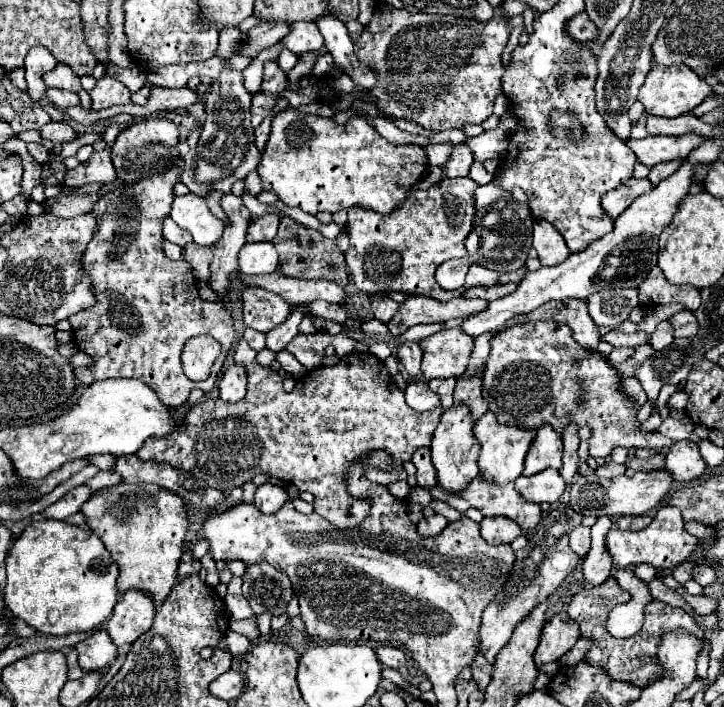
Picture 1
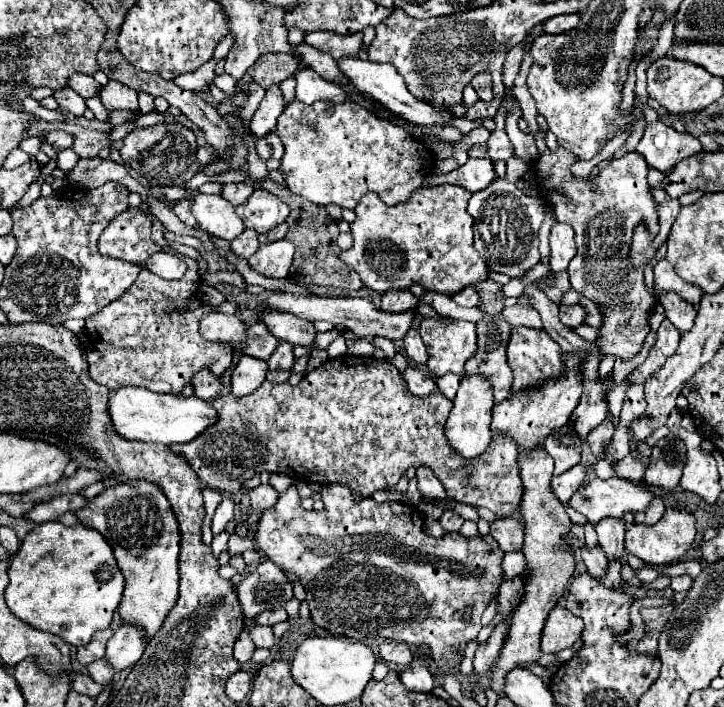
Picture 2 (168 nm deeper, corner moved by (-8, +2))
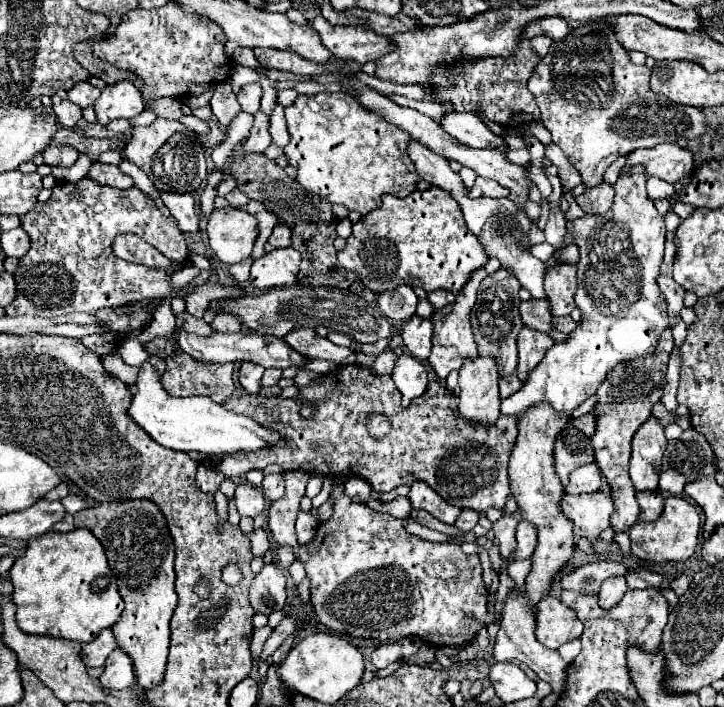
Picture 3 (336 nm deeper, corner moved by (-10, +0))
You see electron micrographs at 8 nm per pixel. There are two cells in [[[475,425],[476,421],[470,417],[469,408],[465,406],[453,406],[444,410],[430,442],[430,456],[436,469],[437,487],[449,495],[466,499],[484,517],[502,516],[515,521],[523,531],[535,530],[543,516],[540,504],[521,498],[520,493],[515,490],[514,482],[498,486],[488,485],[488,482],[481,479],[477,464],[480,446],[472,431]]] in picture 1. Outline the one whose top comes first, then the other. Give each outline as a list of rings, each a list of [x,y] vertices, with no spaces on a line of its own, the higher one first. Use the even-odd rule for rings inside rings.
[[[453,406],[444,410],[430,442],[430,456],[436,469],[436,485],[441,491],[455,497],[461,496],[461,492],[465,492],[473,479],[480,474],[477,464],[480,446],[472,431],[475,425],[476,421],[470,417],[469,408]]]
[[[479,475],[465,492],[461,492],[460,497],[466,499],[471,507],[479,509],[484,517],[509,518],[523,531],[535,530],[543,516],[540,504],[521,498],[514,482],[504,486],[488,485]]]

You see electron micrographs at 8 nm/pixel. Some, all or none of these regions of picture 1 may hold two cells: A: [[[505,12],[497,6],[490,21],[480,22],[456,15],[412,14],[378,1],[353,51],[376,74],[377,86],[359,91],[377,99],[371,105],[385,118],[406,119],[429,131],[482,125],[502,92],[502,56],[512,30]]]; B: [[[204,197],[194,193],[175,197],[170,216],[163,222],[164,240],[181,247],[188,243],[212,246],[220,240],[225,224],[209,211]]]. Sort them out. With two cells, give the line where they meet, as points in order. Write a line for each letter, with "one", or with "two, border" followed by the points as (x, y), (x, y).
A: one
B: two, border (170, 216), (188, 232), (193, 241)

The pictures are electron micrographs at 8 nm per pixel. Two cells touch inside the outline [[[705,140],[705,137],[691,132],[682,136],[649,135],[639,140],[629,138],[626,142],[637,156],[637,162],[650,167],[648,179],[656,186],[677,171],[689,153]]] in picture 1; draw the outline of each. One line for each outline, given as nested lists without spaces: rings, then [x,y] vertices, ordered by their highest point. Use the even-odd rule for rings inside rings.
[[[691,132],[682,136],[649,135],[639,140],[629,138],[626,142],[634,156],[637,156],[637,162],[653,168],[653,165],[667,161],[683,162],[705,140],[705,137]]]
[[[667,161],[658,165],[653,165],[653,168],[649,168],[648,179],[653,186],[659,185],[661,181],[667,179],[673,172],[677,171],[681,165],[679,161]]]

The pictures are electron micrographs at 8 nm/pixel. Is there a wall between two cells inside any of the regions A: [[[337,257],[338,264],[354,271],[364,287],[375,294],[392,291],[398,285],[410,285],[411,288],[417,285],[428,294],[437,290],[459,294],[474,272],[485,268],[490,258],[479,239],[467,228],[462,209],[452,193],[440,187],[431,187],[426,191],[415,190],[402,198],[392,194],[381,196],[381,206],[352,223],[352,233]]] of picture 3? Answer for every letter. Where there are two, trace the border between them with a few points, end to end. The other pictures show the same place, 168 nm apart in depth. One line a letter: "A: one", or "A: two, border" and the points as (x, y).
A: one

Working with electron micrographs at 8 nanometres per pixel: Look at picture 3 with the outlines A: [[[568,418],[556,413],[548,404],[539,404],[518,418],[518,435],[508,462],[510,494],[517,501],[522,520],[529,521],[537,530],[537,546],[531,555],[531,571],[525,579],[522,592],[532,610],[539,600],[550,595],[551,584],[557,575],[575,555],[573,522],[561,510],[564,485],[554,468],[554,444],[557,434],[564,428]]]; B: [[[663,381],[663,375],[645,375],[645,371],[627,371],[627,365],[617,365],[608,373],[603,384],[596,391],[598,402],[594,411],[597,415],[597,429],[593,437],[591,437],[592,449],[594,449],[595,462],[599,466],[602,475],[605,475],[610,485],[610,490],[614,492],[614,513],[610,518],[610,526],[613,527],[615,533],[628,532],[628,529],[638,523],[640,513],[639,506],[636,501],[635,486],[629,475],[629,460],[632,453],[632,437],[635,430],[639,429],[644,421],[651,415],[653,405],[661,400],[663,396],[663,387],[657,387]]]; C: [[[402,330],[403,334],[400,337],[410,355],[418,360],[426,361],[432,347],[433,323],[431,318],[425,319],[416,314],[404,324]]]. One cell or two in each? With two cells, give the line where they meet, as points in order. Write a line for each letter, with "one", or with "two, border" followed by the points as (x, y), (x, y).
A: one
B: one
C: one

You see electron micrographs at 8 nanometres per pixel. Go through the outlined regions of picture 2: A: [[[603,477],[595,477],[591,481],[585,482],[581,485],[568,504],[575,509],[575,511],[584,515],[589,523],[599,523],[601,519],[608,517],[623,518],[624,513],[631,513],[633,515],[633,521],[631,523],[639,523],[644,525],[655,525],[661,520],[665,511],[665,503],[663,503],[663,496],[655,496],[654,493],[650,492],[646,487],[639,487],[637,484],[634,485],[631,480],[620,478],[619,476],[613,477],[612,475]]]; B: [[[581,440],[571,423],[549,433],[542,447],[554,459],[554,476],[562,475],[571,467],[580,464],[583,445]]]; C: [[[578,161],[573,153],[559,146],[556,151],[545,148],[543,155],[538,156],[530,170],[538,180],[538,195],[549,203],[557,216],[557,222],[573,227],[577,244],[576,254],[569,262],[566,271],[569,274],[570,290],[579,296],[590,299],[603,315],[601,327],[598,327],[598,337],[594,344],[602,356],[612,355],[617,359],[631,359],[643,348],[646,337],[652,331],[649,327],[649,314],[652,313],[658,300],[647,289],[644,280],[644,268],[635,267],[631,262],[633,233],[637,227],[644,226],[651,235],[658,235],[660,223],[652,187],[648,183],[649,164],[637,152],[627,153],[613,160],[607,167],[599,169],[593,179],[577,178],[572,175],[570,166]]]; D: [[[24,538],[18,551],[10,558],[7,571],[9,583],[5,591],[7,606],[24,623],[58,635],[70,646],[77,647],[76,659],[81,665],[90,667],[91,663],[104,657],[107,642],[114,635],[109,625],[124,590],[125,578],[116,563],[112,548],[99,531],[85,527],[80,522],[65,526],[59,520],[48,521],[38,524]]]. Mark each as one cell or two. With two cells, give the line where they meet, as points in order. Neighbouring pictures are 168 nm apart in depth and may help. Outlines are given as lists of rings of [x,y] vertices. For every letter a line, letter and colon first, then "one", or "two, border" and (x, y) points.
A: two, border (656, 496), (643, 510), (635, 512)
B: one
C: one
D: two, border (108, 628), (98, 630), (85, 644), (77, 647)

